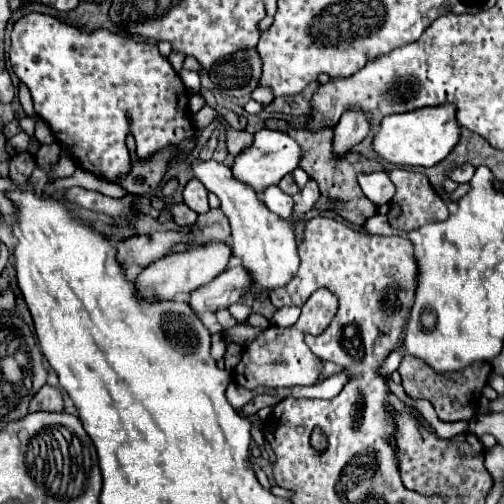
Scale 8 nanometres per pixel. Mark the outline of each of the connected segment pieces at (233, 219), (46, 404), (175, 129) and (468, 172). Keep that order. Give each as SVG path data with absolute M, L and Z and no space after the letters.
M194 160L190 164L194 176L210 190L214 192L220 202L222 210L230 220L232 226L232 254L242 260L242 266L250 272L250 282L252 282L252 292L242 296L244 304L252 304L256 296L268 294L274 288L284 288L296 274L298 274L298 252L296 252L296 240L294 240L294 218L292 220L282 220L280 216L274 216L266 206L260 204L256 192L234 180L232 172L228 166L216 162L216 160Z
M42 386L40 392L34 396L34 400L30 402L28 412L38 412L38 410L46 410L46 412L62 412L64 404L62 404L62 394L52 388L52 386Z
M40 12L22 16L14 24L10 38L10 62L14 74L28 86L36 114L52 128L56 140L64 146L70 146L78 166L114 182L120 174L130 170L130 134L136 142L134 154L138 154L138 158L148 158L168 144L178 146L178 150L184 154L192 150L192 142L188 142L188 138L194 134L194 126L188 116L186 86L170 62L160 56L156 44L126 40L108 30L80 32L58 18Z
M468 164L468 166L462 166L462 168L456 168L456 170L452 172L452 180L460 182L460 184L462 184L462 182L468 182L468 180L474 176L474 170L476 170L476 168L470 166L470 164Z

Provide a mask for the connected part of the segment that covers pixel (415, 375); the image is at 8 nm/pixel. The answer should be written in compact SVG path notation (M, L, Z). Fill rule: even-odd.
M406 356L398 368L400 376L402 376L402 386L406 390L406 394L410 398L426 398L432 402L432 406L438 412L438 418L444 422L456 422L456 420L472 420L478 414L480 408L480 396L482 396L482 388L488 382L488 374L492 372L490 362L476 362L470 368L464 368L460 372L452 372L452 374L434 374L434 370L430 366L426 366L422 360L414 358L414 356Z

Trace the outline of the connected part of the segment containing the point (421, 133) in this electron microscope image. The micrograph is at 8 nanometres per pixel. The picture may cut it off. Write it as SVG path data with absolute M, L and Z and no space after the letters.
M442 104L406 114L390 114L382 120L372 140L372 150L396 166L434 166L450 154L460 138L460 124L454 112L454 104Z

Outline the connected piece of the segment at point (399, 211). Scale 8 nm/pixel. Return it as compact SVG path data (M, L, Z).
M394 168L388 176L396 186L396 194L388 210L388 222L392 228L410 232L428 220L446 220L450 216L446 202L434 192L426 174Z

